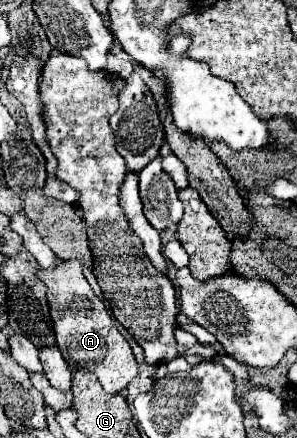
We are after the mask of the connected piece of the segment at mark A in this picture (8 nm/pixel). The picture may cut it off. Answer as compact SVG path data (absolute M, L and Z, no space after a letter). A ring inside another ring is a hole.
M59 262L55 270L39 270L37 274L47 284L47 300L55 326L57 346L63 358L73 368L85 368L93 372L107 394L119 394L137 376L137 362L129 348L129 342L117 330L115 318L101 298L95 296L87 278L83 276L81 262Z

